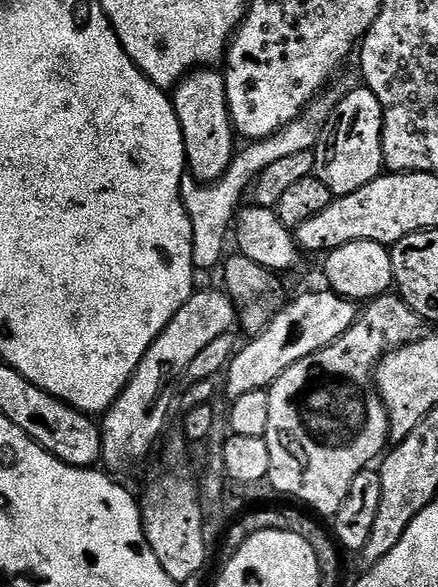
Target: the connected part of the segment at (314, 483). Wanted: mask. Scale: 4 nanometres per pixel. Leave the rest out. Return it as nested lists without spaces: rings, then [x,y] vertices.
[[[399,295],[377,296],[365,308],[368,309],[365,312],[363,309],[357,315],[354,326],[350,326],[350,330],[346,330],[342,338],[294,362],[294,366],[287,368],[272,383],[272,387],[267,389],[270,398],[270,426],[264,439],[270,450],[268,479],[277,487],[281,497],[293,496],[294,499],[301,500],[296,501],[301,505],[309,504],[304,506],[313,513],[321,512],[316,514],[325,516],[324,518],[336,515],[338,506],[342,506],[346,494],[350,494],[354,478],[358,478],[358,474],[371,465],[368,464],[371,460],[379,461],[385,451],[384,443],[389,443],[388,411],[373,387],[376,365],[385,352],[391,352],[393,348],[400,348],[404,344],[412,344],[422,335],[421,316],[405,300],[401,300]]]

